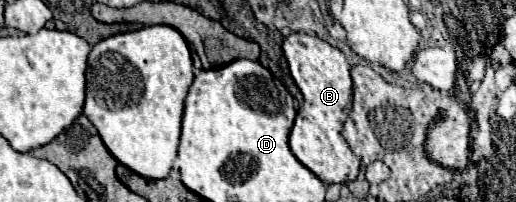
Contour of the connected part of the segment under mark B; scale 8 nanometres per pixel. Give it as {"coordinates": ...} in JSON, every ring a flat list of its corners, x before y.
{"coordinates":[[290,33,284,39,284,57,290,73,304,95,304,103,298,109,296,121,290,133,290,149,296,159,306,165,324,183,350,183,358,175,360,159,352,153,350,145,340,135,352,102,352,67,342,51,308,33]]}

